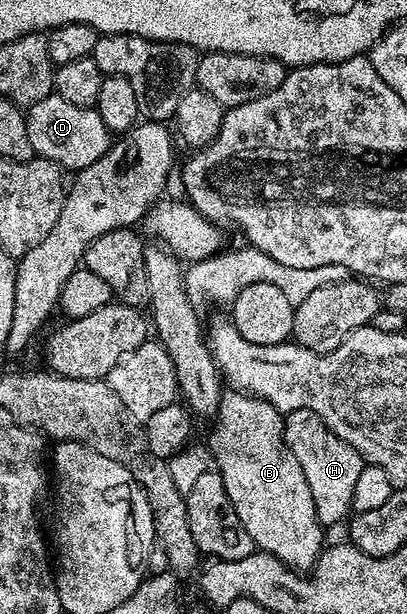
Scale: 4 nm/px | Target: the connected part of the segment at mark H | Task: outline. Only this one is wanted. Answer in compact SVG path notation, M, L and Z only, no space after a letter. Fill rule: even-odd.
M294 410L286 415L283 435L287 437L287 447L297 456L297 464L301 464L301 472L305 472L305 480L309 480L319 523L331 528L343 517L346 519L352 513L353 487L365 465L362 456L344 438L338 438L312 410Z

